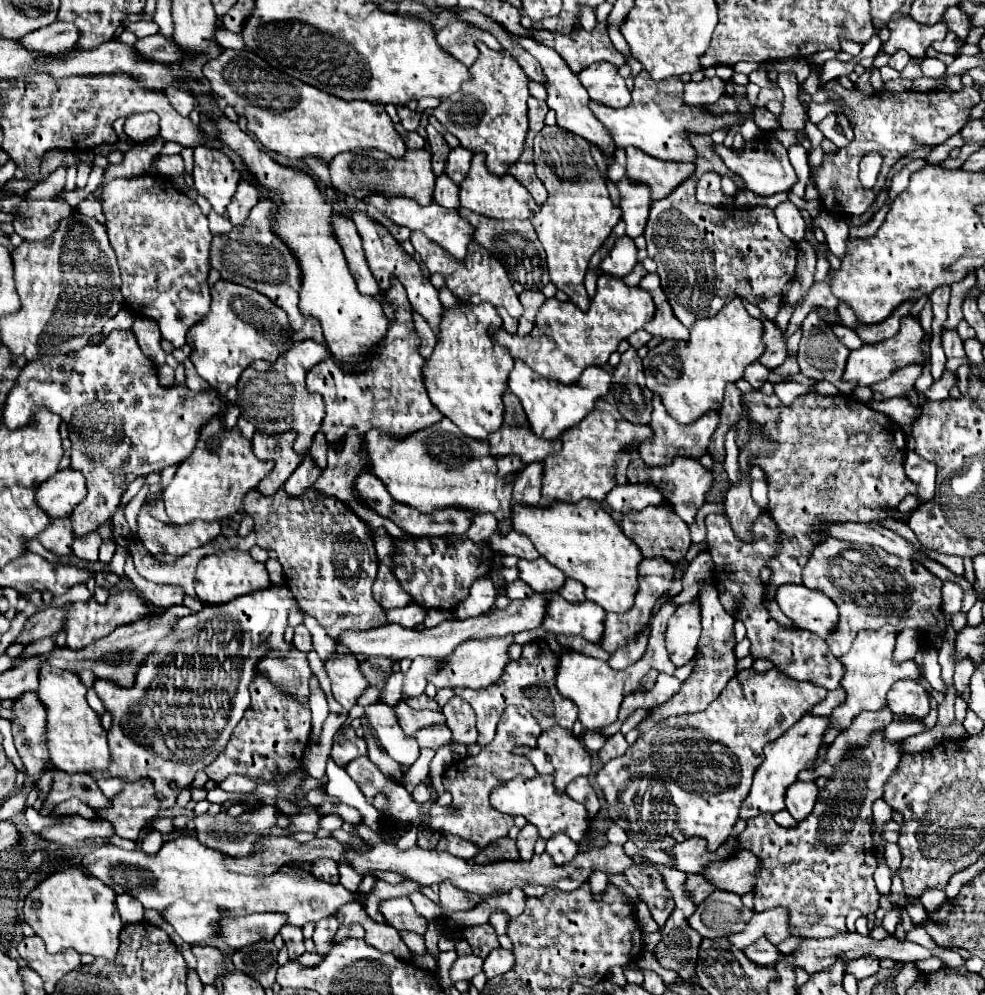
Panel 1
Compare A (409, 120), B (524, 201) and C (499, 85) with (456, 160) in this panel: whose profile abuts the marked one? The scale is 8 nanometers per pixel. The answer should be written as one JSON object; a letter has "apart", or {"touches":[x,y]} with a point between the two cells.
{"A":"apart","B":{"touches":[468,170]},"C":{"touches":[468,149]}}

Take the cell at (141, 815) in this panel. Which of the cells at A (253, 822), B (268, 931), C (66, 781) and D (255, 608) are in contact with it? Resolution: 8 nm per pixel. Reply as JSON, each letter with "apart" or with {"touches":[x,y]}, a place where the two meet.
{"A":"apart","B":"apart","C":{"touches":[103,805]},"D":{"touches":[152,786]}}

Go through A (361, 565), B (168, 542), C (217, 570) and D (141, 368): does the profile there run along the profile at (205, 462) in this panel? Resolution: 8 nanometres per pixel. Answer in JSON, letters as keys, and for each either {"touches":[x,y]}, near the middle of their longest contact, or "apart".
{"A":{"touches":[244,497]},"B":{"touches":[183,524]},"C":"apart","D":{"touches":[195,444]}}

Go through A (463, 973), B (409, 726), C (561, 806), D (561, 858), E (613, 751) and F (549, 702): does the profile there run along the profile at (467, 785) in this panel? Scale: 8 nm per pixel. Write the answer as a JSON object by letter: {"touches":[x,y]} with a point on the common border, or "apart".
{"A":"apart","B":"apart","C":{"touches":[502,784]},"D":"apart","E":"apart","F":{"touches":[502,713]}}

